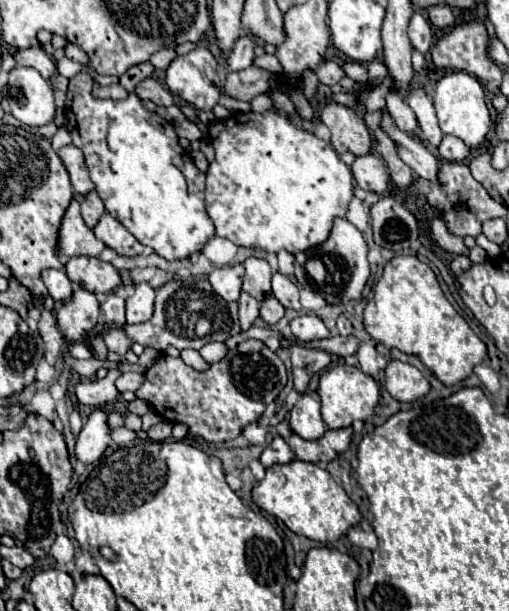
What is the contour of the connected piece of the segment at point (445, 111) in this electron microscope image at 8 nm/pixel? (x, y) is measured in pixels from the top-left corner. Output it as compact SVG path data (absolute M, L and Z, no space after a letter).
M451 71L443 75L435 85L435 109L439 127L445 135L455 135L463 139L469 147L477 147L485 141L489 129L493 127L487 103L485 103L485 91L475 75L469 75L465 71Z

